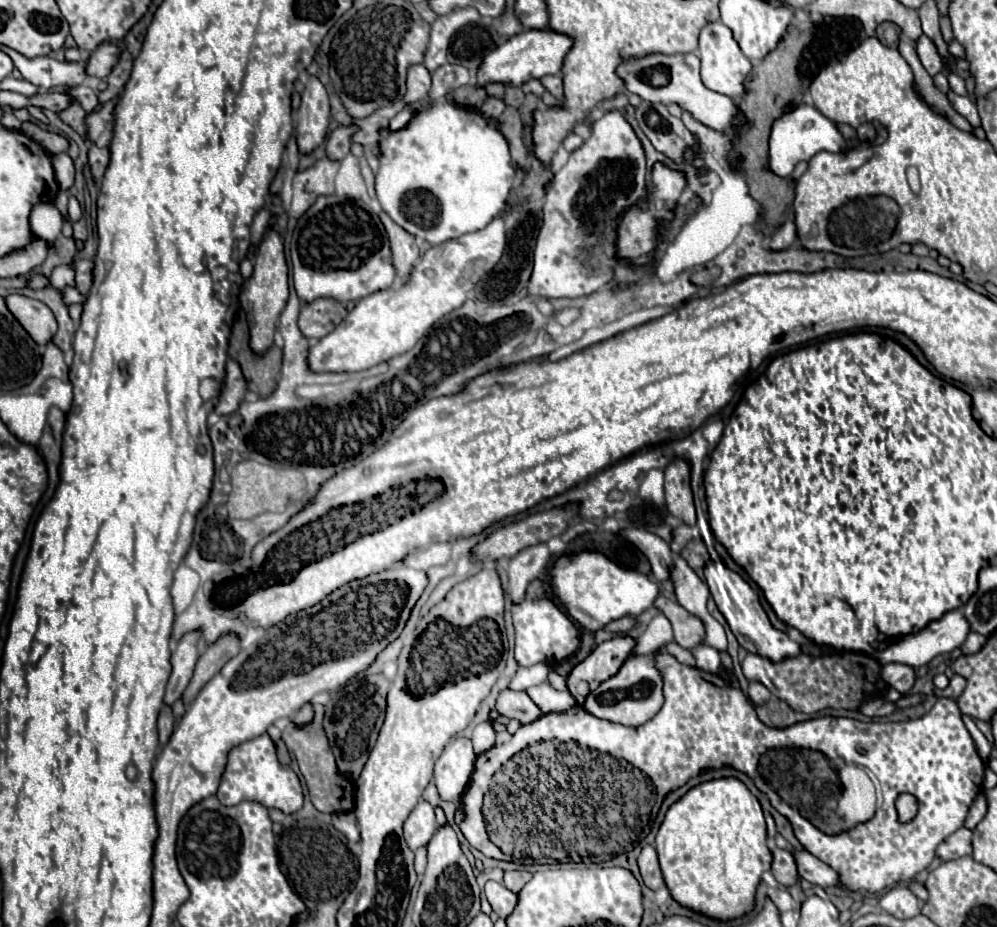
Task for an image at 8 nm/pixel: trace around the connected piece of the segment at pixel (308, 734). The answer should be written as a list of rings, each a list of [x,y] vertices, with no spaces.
[[[313,718],[305,726],[297,726],[293,722],[287,724],[287,728],[283,730],[283,742],[287,744],[289,750],[295,752],[299,768],[301,768],[307,788],[309,788],[311,802],[315,804],[317,810],[331,814],[331,812],[347,812],[353,808],[353,782],[339,774],[339,770],[335,766],[335,758],[329,750],[329,744],[323,736],[323,728],[317,718]]]

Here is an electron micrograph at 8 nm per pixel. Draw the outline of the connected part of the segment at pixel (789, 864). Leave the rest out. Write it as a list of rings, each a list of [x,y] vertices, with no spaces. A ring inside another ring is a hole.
[[[773,850],[771,872],[775,880],[783,886],[793,886],[799,882],[799,872],[795,868],[795,856],[789,850]]]

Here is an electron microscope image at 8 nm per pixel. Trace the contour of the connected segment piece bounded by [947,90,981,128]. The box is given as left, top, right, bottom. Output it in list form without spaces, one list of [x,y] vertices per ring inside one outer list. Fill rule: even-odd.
[[[949,90],[947,97],[953,108],[962,116],[964,116],[970,124],[975,128],[981,126],[981,121],[975,104],[967,96],[959,96]]]

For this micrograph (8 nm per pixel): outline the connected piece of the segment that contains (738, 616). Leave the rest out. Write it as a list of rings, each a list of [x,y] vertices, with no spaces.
[[[710,560],[704,569],[705,582],[711,588],[711,596],[713,600],[717,602],[721,614],[725,616],[725,620],[729,622],[735,638],[739,640],[739,644],[747,650],[747,652],[753,652],[753,654],[759,654],[759,656],[765,656],[773,662],[777,660],[783,660],[783,658],[789,658],[789,656],[797,656],[801,650],[799,650],[799,644],[789,640],[789,636],[781,630],[775,630],[759,602],[759,596],[757,592],[745,582],[741,580],[739,574],[735,574],[733,570],[730,570],[721,560]]]

